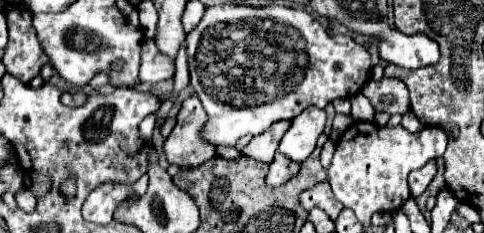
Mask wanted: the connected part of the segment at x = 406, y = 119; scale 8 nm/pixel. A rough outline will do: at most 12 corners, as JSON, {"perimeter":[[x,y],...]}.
{"perimeter":[[406,112],[400,122],[408,132],[420,132],[424,124]]}

